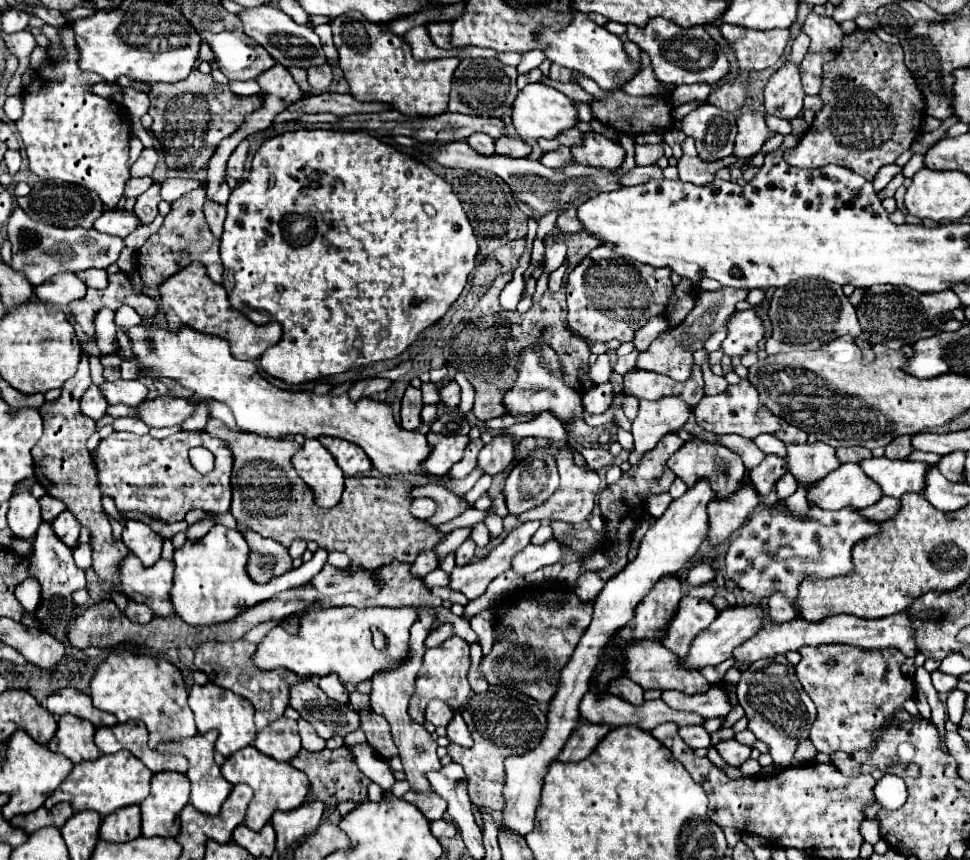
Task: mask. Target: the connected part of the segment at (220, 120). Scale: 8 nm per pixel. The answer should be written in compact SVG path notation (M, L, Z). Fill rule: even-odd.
M194 70L186 80L176 84L148 84L148 98L150 110L148 114L154 116L152 132L162 144L166 166L176 172L186 174L202 174L196 178L206 176L208 160L216 152L218 144L232 136L244 124L244 118L256 112L262 106L262 96L238 96L230 92L228 86L216 84L210 74L202 74ZM192 116L204 116L204 122L194 120Z

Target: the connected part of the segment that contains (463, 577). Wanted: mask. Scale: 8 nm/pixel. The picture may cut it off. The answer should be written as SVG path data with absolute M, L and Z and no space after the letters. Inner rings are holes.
M540 522L518 524L488 556L468 566L456 566L450 574L450 588L462 592L468 600L476 600L488 588L488 584L502 572L512 568L512 558L528 546L530 536L540 528Z

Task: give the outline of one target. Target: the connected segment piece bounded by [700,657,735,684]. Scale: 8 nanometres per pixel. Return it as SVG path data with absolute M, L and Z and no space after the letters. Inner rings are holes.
M731 657L728 660L722 662L720 666L708 666L708 668L700 668L700 672L704 674L704 678L710 682L710 684L716 684L724 678L724 674L728 672L728 668L732 668L735 665L735 660Z

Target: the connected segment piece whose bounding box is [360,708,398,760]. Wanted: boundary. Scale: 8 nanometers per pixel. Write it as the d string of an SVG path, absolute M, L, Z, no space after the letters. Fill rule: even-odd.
M364 708L364 710L360 710L360 728L364 730L366 740L378 750L380 756L390 760L392 756L398 754L398 748L394 744L390 724L386 722L386 718L372 712L370 708Z

